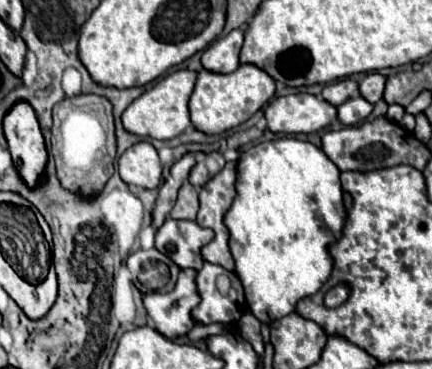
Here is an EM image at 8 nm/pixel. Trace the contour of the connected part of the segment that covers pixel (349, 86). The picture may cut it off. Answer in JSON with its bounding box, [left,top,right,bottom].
[321,80,359,106]

